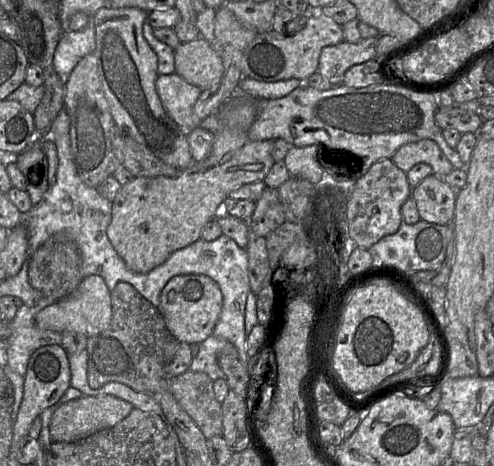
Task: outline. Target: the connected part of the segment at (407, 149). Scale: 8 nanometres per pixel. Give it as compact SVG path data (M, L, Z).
M422 139L401 146L391 160L405 173L418 163L430 165L433 174L438 177L445 177L455 169L438 144L431 139Z

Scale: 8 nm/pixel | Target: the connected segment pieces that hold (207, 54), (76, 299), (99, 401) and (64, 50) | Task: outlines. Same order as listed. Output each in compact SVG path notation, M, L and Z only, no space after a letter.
M204 38L181 43L174 49L174 56L175 73L202 91L221 81L224 72L222 60Z
M98 275L85 277L69 296L43 308L35 316L35 324L41 330L57 332L73 331L87 338L104 331L112 318L111 292L105 281Z
M112 395L85 396L59 406L51 416L49 433L52 442L76 442L106 428L113 427L134 409L129 402Z
M94 25L63 33L54 53L53 67L64 83L78 62L94 52L95 46Z

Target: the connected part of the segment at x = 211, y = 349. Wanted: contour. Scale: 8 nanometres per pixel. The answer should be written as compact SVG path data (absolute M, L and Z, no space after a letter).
M214 335L201 342L199 344L199 350L190 364L189 371L203 372L212 381L218 379L226 380L226 375L218 364L219 353L226 344L227 340Z

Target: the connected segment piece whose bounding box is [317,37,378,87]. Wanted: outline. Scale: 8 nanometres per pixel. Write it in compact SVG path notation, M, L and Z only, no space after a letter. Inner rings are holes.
M370 37L326 46L321 51L317 72L327 79L332 87L339 86L350 67L376 58L377 42L378 37Z

